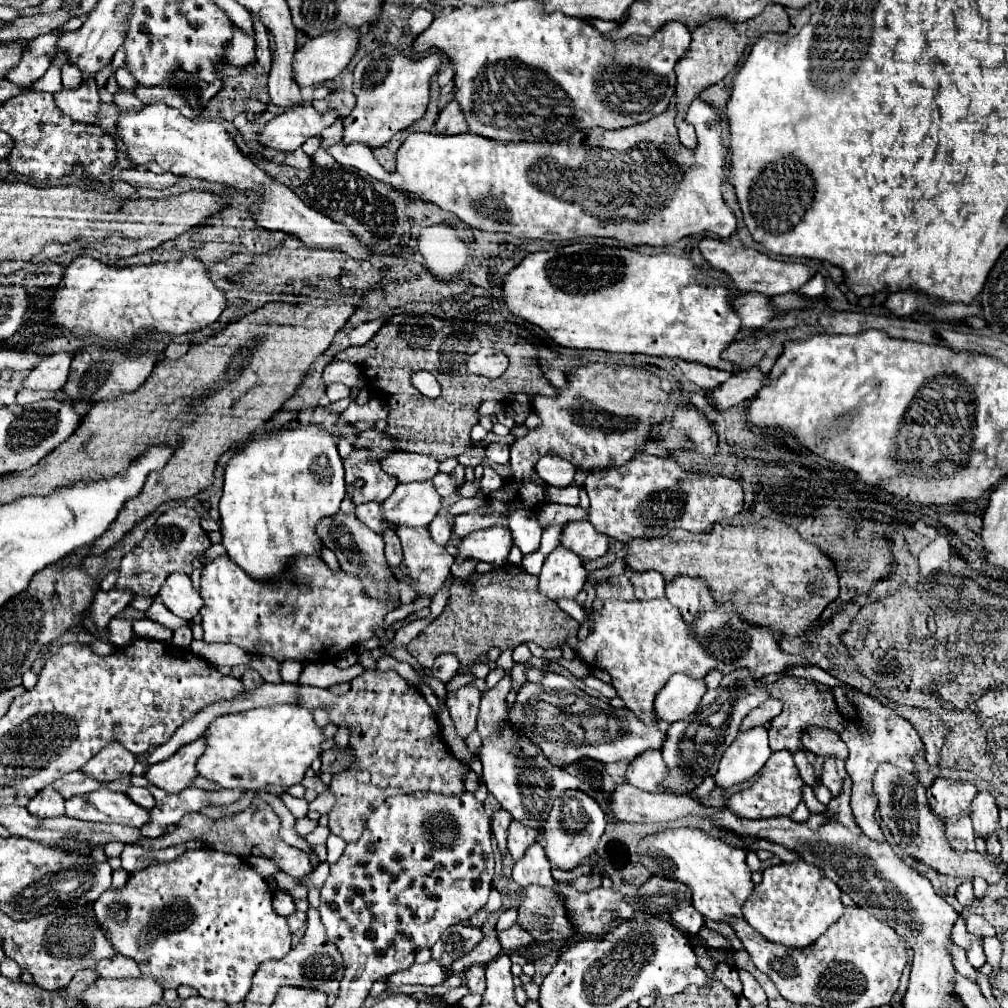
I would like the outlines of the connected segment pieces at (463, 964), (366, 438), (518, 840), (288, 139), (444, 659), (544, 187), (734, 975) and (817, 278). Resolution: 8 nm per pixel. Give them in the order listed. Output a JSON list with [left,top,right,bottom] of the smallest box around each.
[[445,933,503,976],[353,429,395,457],[507,821,537,861],[257,105,337,153],[431,653,459,683],[327,99,735,247],[714,963,743,996],[797,273,825,299]]

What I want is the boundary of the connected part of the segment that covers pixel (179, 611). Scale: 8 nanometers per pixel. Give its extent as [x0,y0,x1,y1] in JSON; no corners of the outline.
[159,573,201,621]

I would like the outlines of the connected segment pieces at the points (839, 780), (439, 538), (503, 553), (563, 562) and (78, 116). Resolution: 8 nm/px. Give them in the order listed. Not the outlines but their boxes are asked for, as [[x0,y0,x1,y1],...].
[[821,757,845,797],[429,515,451,545],[455,527,513,565],[539,547,587,601],[55,79,101,125]]

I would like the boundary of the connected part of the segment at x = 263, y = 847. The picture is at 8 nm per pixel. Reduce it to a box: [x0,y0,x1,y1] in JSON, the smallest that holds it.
[136,799,313,879]

